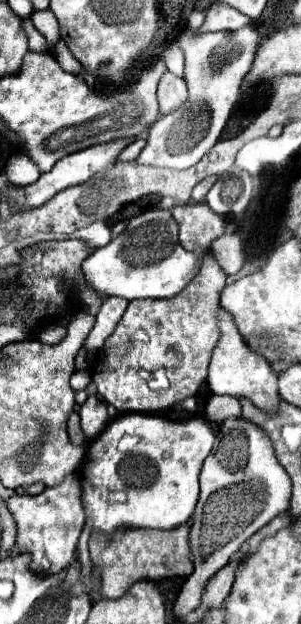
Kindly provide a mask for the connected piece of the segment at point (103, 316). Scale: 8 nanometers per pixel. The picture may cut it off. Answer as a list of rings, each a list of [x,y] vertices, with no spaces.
[[[112,296],[112,298],[104,300],[104,304],[102,304],[98,316],[96,316],[96,324],[86,338],[86,350],[102,348],[104,340],[114,332],[116,324],[120,322],[126,306],[128,306],[128,300],[124,300],[124,298]]]

